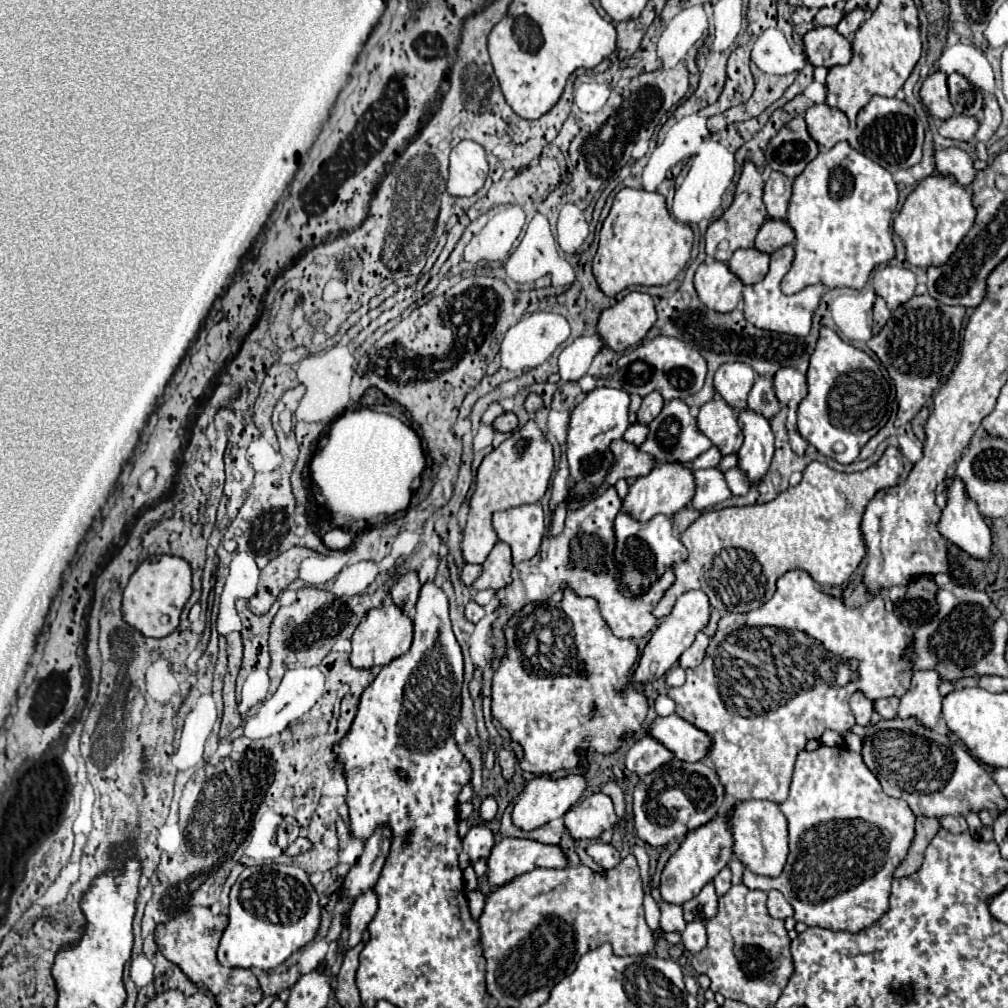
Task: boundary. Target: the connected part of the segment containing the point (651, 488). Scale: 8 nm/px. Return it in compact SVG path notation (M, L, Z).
M664 464L660 468L654 468L648 476L638 478L630 488L626 498L622 500L622 512L630 514L638 522L648 522L656 514L674 516L678 510L688 506L688 498L692 498L692 490L696 484L692 482L692 470L688 470L684 464Z

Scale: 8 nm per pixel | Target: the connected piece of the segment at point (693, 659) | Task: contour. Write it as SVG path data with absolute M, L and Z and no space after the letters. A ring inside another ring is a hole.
M698 632L694 644L680 656L680 666L682 668L694 668L694 666L698 666L702 662L702 658L704 658L708 642L710 642L710 638L704 632Z

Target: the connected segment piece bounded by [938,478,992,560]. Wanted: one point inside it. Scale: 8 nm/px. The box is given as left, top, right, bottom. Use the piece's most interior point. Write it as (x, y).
(961, 521)

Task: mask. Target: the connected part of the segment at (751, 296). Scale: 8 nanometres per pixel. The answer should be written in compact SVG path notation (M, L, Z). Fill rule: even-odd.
M784 246L784 248L776 250L770 256L770 270L764 276L764 280L760 280L752 286L744 286L744 316L750 324L754 324L756 328L762 328L762 330L784 332L784 334L792 334L792 336L808 336L810 324L812 324L812 314L814 314L814 310L822 298L824 286L804 288L792 296L784 296L780 290L780 280L790 270L792 260L794 260L794 248L792 246Z

